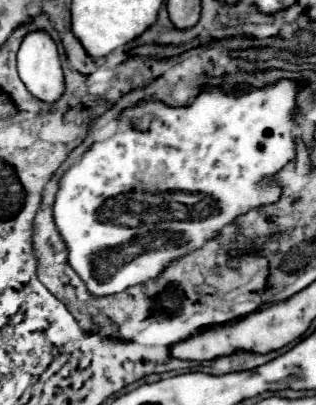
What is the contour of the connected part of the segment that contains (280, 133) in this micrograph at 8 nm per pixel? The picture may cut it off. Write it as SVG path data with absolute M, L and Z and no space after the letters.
M283 79L277 85L249 89L249 93L207 89L189 107L167 107L161 101L145 101L123 111L121 119L147 119L149 129L129 129L107 141L93 143L79 163L63 175L53 205L57 229L67 241L69 265L85 281L87 291L95 297L105 297L149 281L163 271L167 261L199 249L207 239L215 237L223 225L235 221L235 217L247 213L247 209L277 201L279 185L267 179L295 157L291 137L295 125L291 115L297 111L297 89L297 83Z

